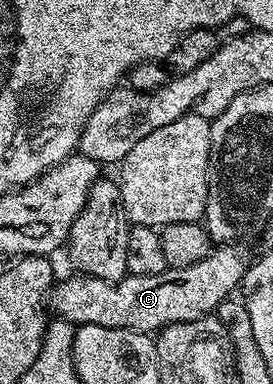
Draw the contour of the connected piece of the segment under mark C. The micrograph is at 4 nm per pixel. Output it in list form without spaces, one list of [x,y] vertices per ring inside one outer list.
[[[221,244],[210,249],[209,255],[203,260],[192,262],[190,266],[179,266],[165,269],[159,275],[130,274],[118,282],[108,282],[88,276],[72,276],[54,285],[48,299],[58,319],[74,324],[99,324],[103,328],[123,328],[142,332],[159,332],[164,326],[179,324],[187,320],[199,320],[210,317],[219,303],[234,293],[233,289],[242,285],[246,272],[249,271],[251,258],[245,255],[246,247],[241,244]]]

